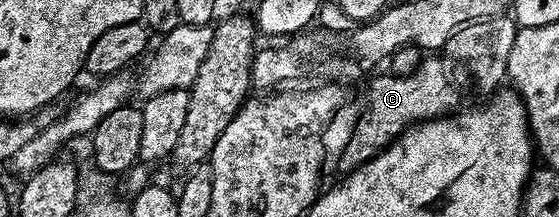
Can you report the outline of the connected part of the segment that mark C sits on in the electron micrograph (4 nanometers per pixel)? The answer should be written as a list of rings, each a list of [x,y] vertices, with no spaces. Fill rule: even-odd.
[[[439,57],[420,58],[417,69],[408,75],[386,73],[379,75],[367,87],[367,112],[363,120],[355,127],[347,148],[343,151],[343,159],[352,168],[368,163],[374,155],[378,155],[394,139],[408,127],[423,123],[426,119],[437,119],[458,108],[459,95],[453,84],[447,80],[447,71]]]

